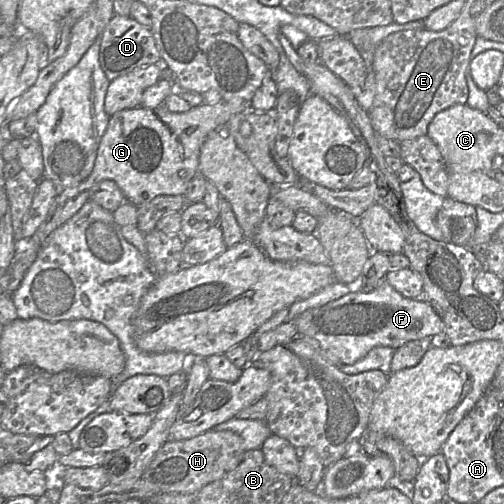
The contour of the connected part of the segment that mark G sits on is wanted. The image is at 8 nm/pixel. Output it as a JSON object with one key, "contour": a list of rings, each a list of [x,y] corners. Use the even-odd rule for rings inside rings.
{"contour":[[[223,101],[209,105],[202,103],[183,113],[163,108],[136,107],[116,112],[101,139],[94,168],[86,180],[58,194],[46,220],[29,241],[44,245],[48,236],[71,219],[91,198],[94,188],[103,180],[113,180],[126,201],[141,206],[159,195],[185,195],[191,179],[199,173],[199,155],[202,144],[213,130],[225,126],[234,114],[250,109],[249,102]]]}

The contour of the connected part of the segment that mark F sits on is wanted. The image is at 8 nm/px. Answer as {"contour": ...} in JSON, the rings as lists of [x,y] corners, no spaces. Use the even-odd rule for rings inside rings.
{"contour":[[[386,279],[371,292],[350,291],[326,305],[306,310],[295,320],[298,331],[305,340],[330,363],[352,365],[365,357],[371,349],[386,346],[397,349],[409,341],[430,339],[443,332],[443,321],[435,309],[423,298],[411,299],[398,293]]]}

